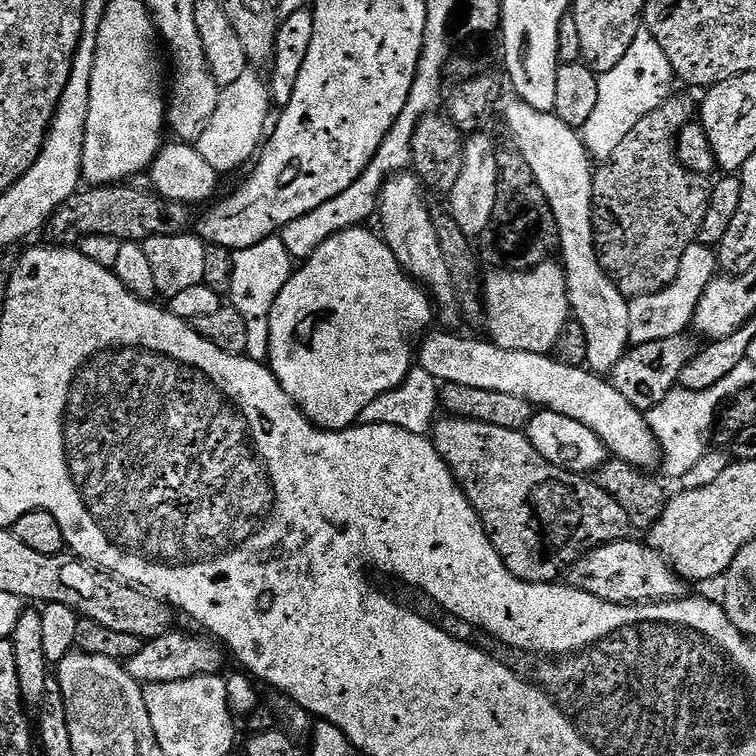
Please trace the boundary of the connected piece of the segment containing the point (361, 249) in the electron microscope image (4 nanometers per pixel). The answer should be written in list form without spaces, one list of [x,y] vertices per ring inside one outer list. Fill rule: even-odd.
[[[357,226],[347,228],[341,232],[335,232],[322,242],[321,245],[318,245],[312,256],[303,261],[303,263],[293,271],[292,276],[282,290],[282,294],[278,294],[278,298],[272,307],[272,317],[270,318],[270,346],[268,347],[267,363],[270,365],[274,375],[276,375],[276,380],[282,386],[282,390],[286,390],[288,397],[303,410],[305,418],[311,420],[317,428],[323,428],[325,432],[340,432],[344,428],[353,427],[353,425],[363,417],[360,415],[362,415],[372,403],[375,405],[377,401],[381,399],[379,396],[382,395],[383,392],[395,393],[400,385],[408,379],[408,373],[413,371],[414,341],[425,330],[433,327],[432,316],[434,320],[434,301],[432,297],[404,271],[404,267],[400,265],[396,255],[388,248],[388,243],[377,235],[375,231],[373,231],[374,233],[367,232],[366,229],[368,228]]]

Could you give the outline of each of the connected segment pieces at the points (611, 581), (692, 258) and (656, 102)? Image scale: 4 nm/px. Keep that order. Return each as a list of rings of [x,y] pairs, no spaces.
[[[635,538],[614,540],[585,551],[584,556],[570,570],[571,587],[580,588],[586,594],[594,594],[611,604],[650,604],[661,600],[674,600],[681,595],[682,581],[664,559],[661,552],[655,552],[647,543],[639,544]]]
[[[699,242],[691,244],[686,254],[682,254],[682,266],[670,286],[649,296],[637,296],[629,303],[631,343],[658,342],[658,338],[674,338],[674,334],[688,332],[698,302],[717,272],[717,253],[709,245]]]
[[[642,26],[635,35],[633,45],[626,52],[626,57],[613,70],[599,75],[598,103],[589,121],[580,130],[581,140],[589,155],[598,162],[608,160],[615,147],[634,130],[634,126],[668,99],[675,78],[662,46],[658,45],[652,32]]]

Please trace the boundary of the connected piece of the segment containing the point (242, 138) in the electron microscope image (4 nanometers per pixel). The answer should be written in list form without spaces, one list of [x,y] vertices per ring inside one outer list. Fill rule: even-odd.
[[[255,70],[244,72],[238,82],[223,85],[218,110],[200,135],[200,140],[212,147],[211,159],[217,165],[225,164],[228,168],[246,163],[248,155],[252,151],[255,153],[265,143],[266,129],[269,127],[268,111],[273,111],[273,108],[269,81],[265,77],[263,80]]]

